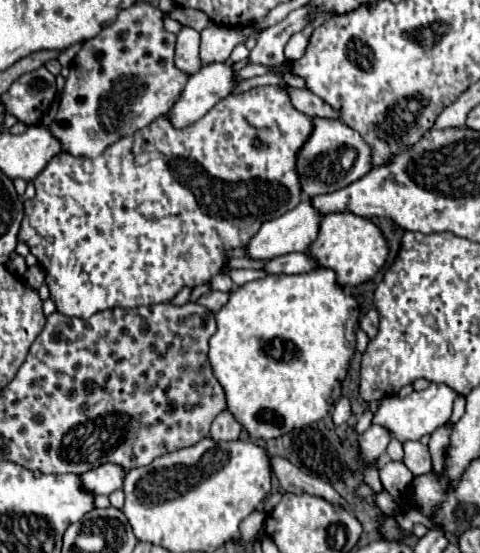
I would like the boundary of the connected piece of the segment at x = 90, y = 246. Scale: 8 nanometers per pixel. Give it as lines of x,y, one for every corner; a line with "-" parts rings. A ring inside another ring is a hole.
266,85
266,87
254,87
240,95
228,95
226,99
218,101
202,119
182,129
174,129
174,125
170,125
170,119
166,115
158,117
146,129
140,129
134,135
122,137
118,143
110,145
102,155
92,157
92,159
74,157
62,151
56,157
52,157
52,161
34,179
36,197
24,201
24,219
18,231
18,241
26,243
30,247
30,253
38,259
38,265
42,267
46,275
50,299
56,303
56,311
62,315
88,319
94,313
100,313
104,309
116,309
116,307
128,309
128,307
142,307
142,305
152,305
152,303
166,303
174,299
182,291
182,287
198,287
198,285
208,283
216,273
220,273
226,267
230,249
246,247
250,243
250,237
258,233
264,221
280,217
282,213
294,209
294,205
302,201
302,187
300,187
300,177
296,171
296,157
298,157
298,149
302,149
302,145
310,139
312,129
314,129
312,117
306,113
298,113
298,109
294,109
286,85
284,87
-
256,139
260,141
260,147
254,145

